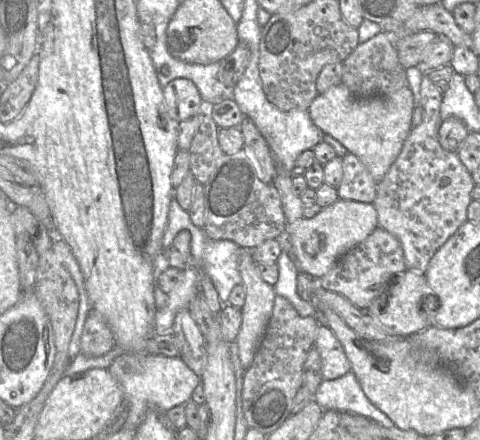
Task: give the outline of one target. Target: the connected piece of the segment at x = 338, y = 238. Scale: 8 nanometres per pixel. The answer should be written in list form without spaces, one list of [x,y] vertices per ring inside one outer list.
[[[338,199],[312,218],[299,218],[286,223],[291,257],[299,272],[316,279],[326,275],[338,259],[364,241],[378,227],[377,211],[372,203]]]

